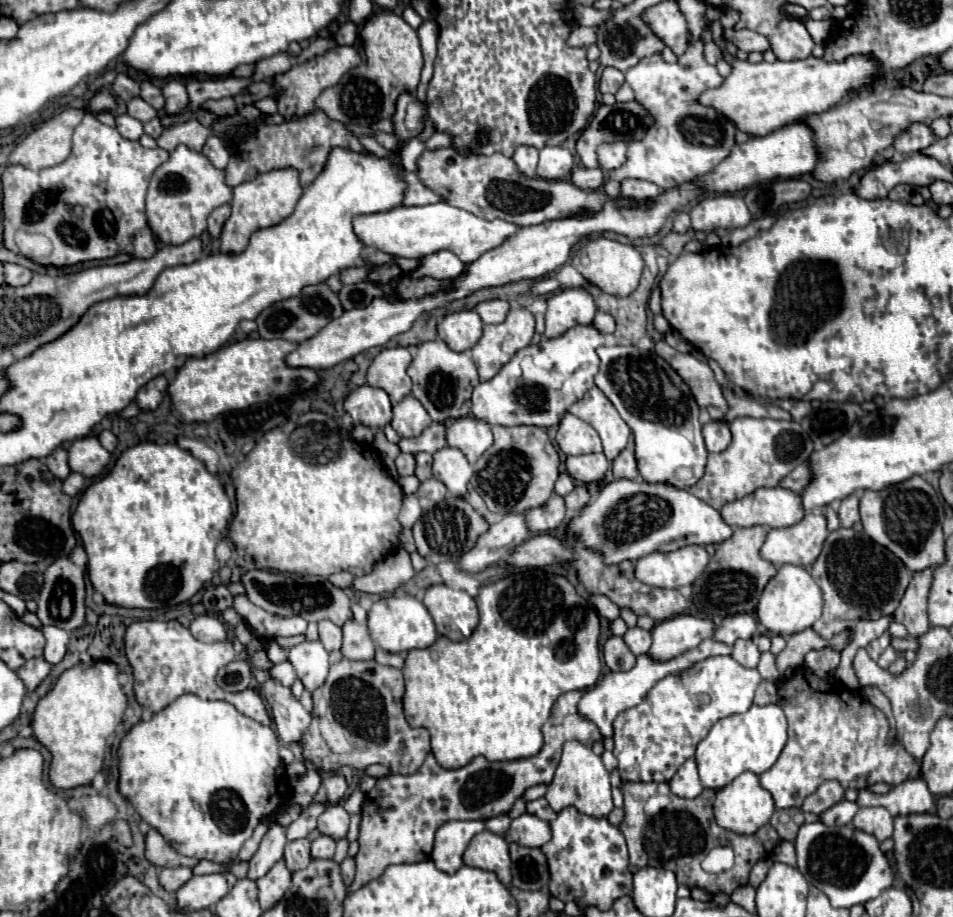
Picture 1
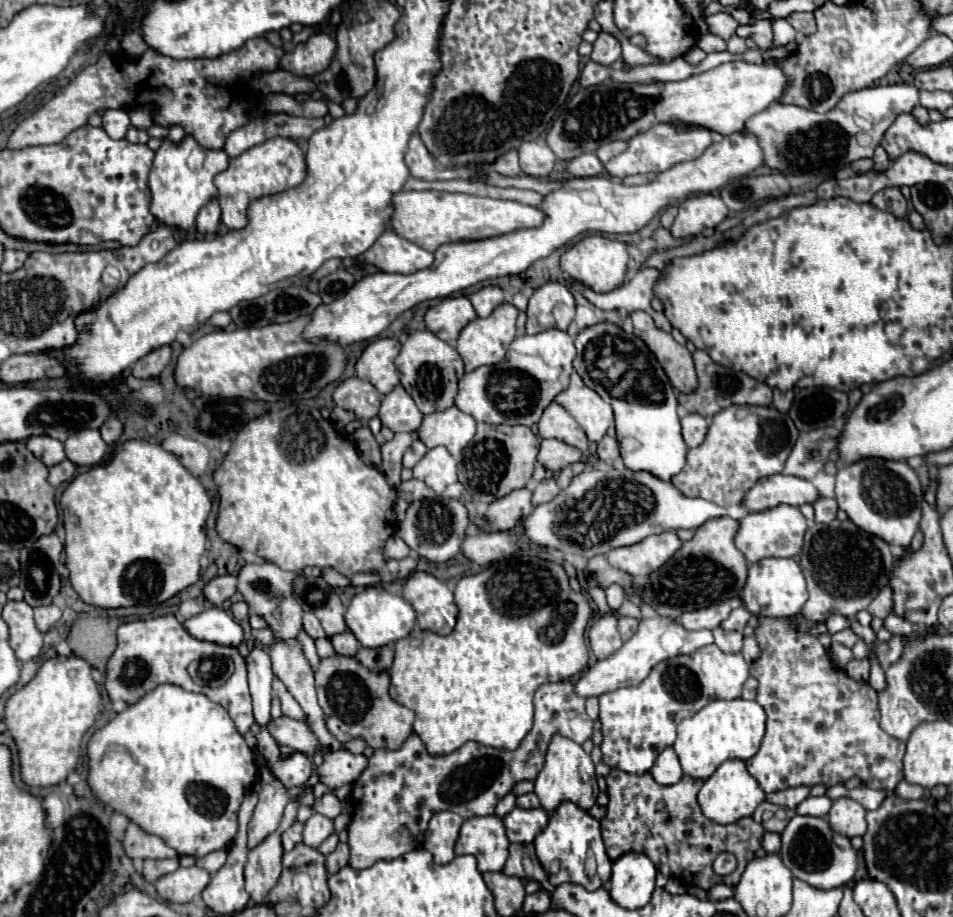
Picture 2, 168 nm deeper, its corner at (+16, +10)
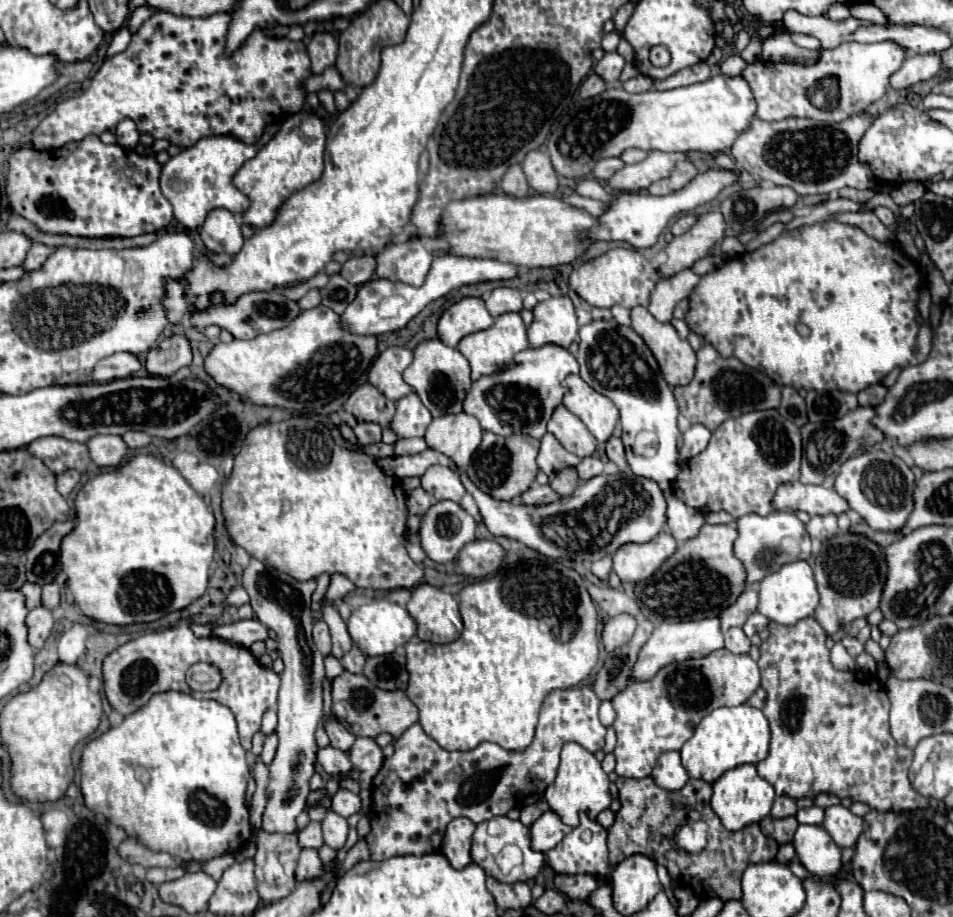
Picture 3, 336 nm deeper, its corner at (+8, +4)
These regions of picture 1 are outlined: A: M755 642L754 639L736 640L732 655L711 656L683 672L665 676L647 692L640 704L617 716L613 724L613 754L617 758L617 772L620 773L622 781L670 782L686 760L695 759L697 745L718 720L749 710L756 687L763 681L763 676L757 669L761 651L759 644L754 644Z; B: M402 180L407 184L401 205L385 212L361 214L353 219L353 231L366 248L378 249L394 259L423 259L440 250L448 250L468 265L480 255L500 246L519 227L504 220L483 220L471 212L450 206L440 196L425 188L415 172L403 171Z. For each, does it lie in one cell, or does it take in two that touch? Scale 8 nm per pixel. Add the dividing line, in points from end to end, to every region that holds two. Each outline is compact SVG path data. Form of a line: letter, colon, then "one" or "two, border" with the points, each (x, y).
A: two, border (731, 657), (745, 667), (756, 669)
B: two, border (441, 201), (419, 205), (401, 205)

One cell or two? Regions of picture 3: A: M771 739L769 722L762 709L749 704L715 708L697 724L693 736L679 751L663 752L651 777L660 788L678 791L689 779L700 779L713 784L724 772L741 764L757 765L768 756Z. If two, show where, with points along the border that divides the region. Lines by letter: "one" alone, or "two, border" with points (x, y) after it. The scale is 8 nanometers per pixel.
A: two, border (679, 750), (681, 764), (689, 778)

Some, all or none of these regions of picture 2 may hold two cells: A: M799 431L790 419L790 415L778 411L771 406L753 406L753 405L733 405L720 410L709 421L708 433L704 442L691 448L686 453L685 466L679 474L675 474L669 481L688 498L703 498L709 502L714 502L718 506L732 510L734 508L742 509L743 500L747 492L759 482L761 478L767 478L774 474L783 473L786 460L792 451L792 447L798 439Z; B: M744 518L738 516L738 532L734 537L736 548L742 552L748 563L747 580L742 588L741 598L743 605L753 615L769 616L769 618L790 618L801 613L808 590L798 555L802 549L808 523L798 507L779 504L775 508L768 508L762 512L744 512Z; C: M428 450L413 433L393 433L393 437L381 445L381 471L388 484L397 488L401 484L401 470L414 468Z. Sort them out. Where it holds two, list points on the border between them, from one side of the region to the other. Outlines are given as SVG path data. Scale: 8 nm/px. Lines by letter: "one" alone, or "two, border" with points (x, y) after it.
A: one
B: two, border (797, 558), (794, 556), (762, 557), (749, 565)
C: two, border (416, 438), (403, 453), (401, 458), (401, 465), (403, 467)

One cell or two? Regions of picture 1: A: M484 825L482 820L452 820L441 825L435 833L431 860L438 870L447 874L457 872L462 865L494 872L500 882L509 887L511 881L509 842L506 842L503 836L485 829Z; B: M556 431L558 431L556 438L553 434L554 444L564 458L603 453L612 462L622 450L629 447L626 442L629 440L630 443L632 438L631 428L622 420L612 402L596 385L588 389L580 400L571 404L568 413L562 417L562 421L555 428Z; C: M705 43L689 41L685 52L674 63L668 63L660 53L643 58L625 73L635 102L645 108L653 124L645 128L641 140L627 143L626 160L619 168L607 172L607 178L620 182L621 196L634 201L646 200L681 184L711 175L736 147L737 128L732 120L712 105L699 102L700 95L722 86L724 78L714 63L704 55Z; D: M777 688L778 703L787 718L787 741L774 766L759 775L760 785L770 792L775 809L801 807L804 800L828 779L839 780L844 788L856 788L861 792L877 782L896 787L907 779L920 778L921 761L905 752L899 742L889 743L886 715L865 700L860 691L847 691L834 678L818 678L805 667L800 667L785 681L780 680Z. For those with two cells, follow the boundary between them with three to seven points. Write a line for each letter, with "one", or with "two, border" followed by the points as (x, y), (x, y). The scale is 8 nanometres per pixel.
A: two, border (485, 829), (479, 831), (468, 842), (461, 855), (463, 864)
B: two, border (568, 413), (583, 419), (597, 433), (603, 452)
C: two, border (619, 181), (626, 177), (643, 179), (652, 181), (661, 190)
D: one

